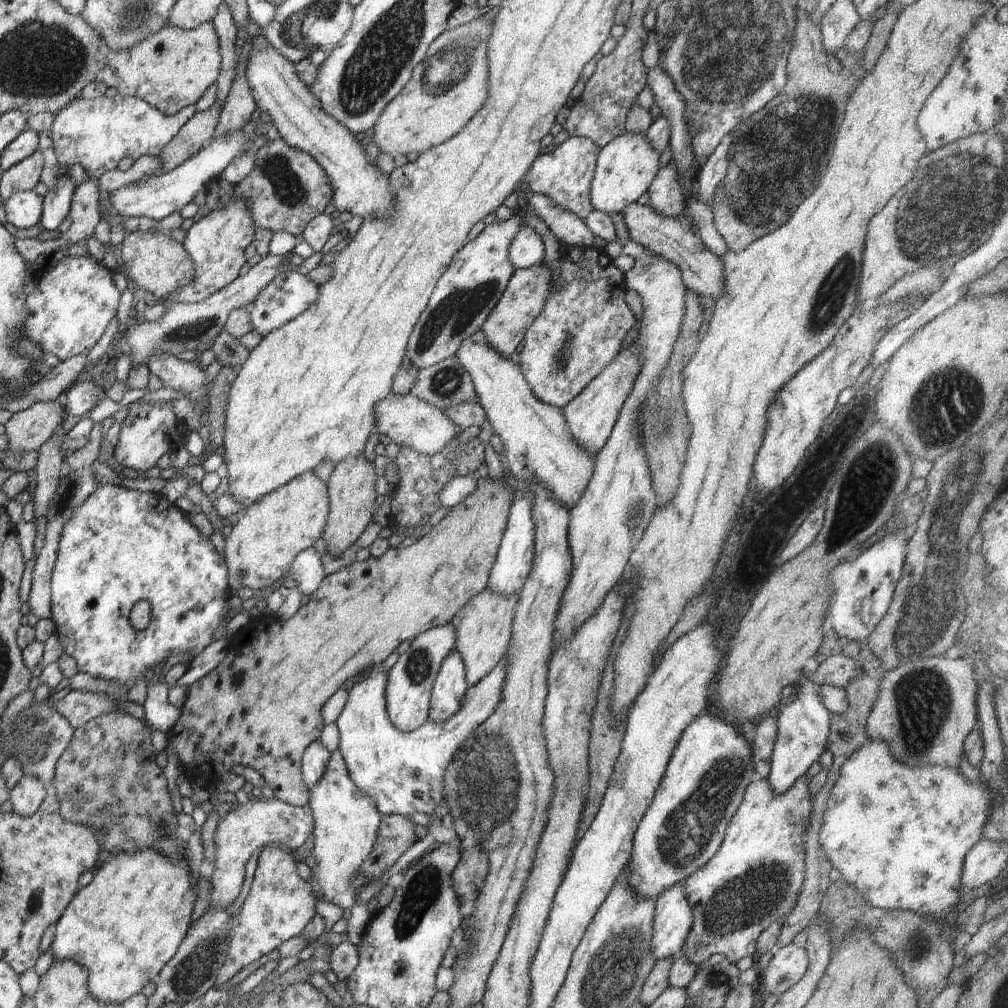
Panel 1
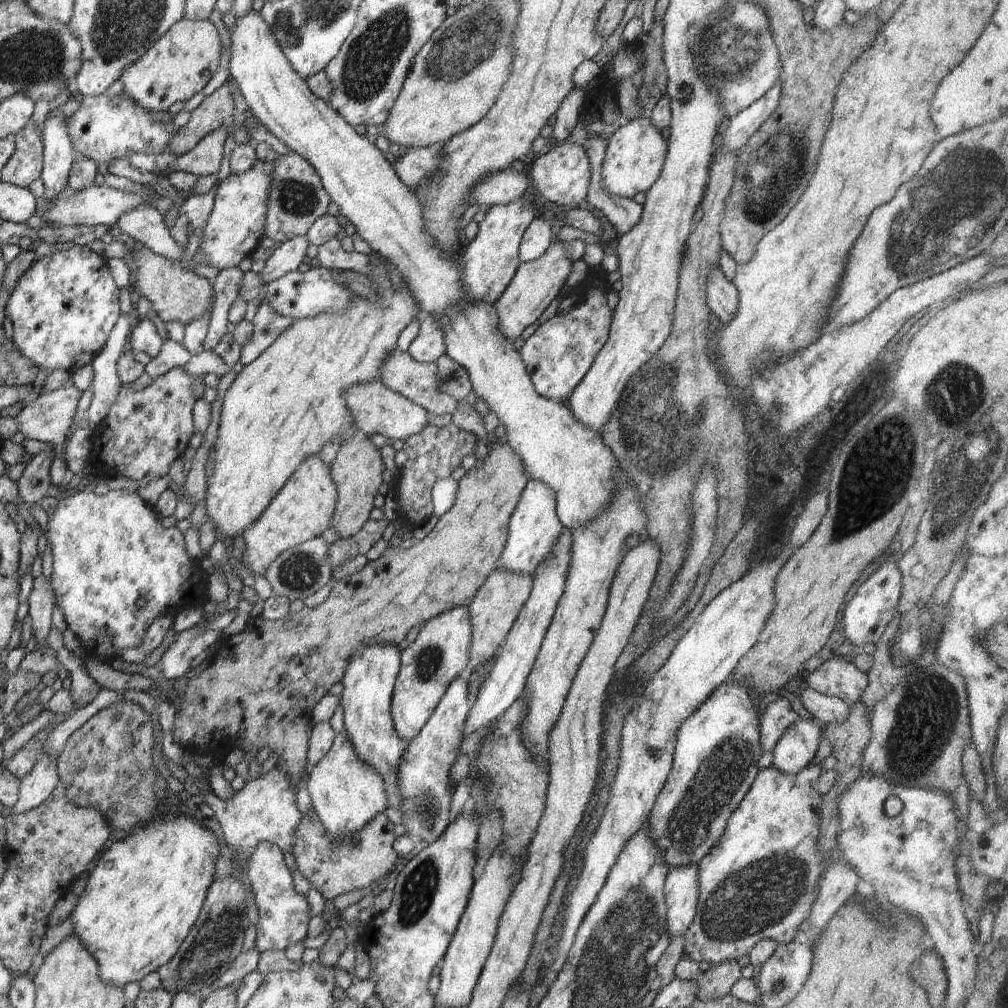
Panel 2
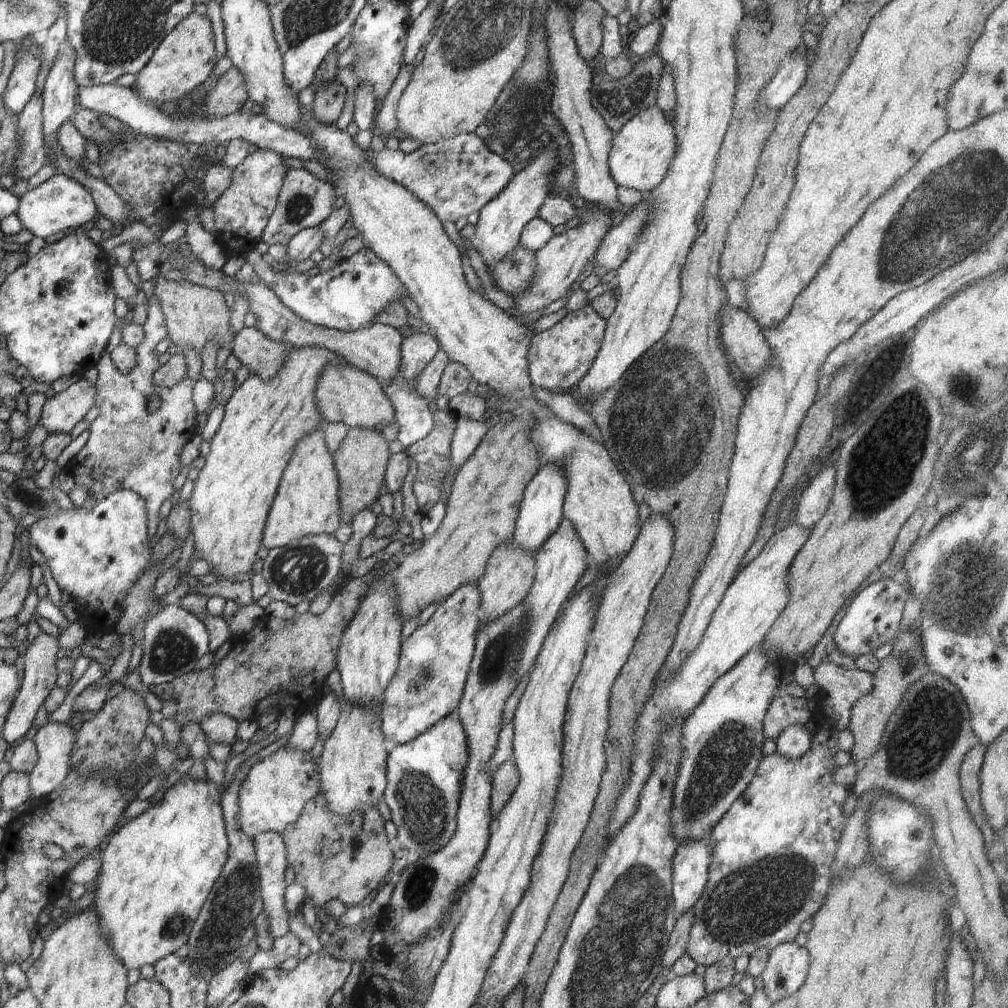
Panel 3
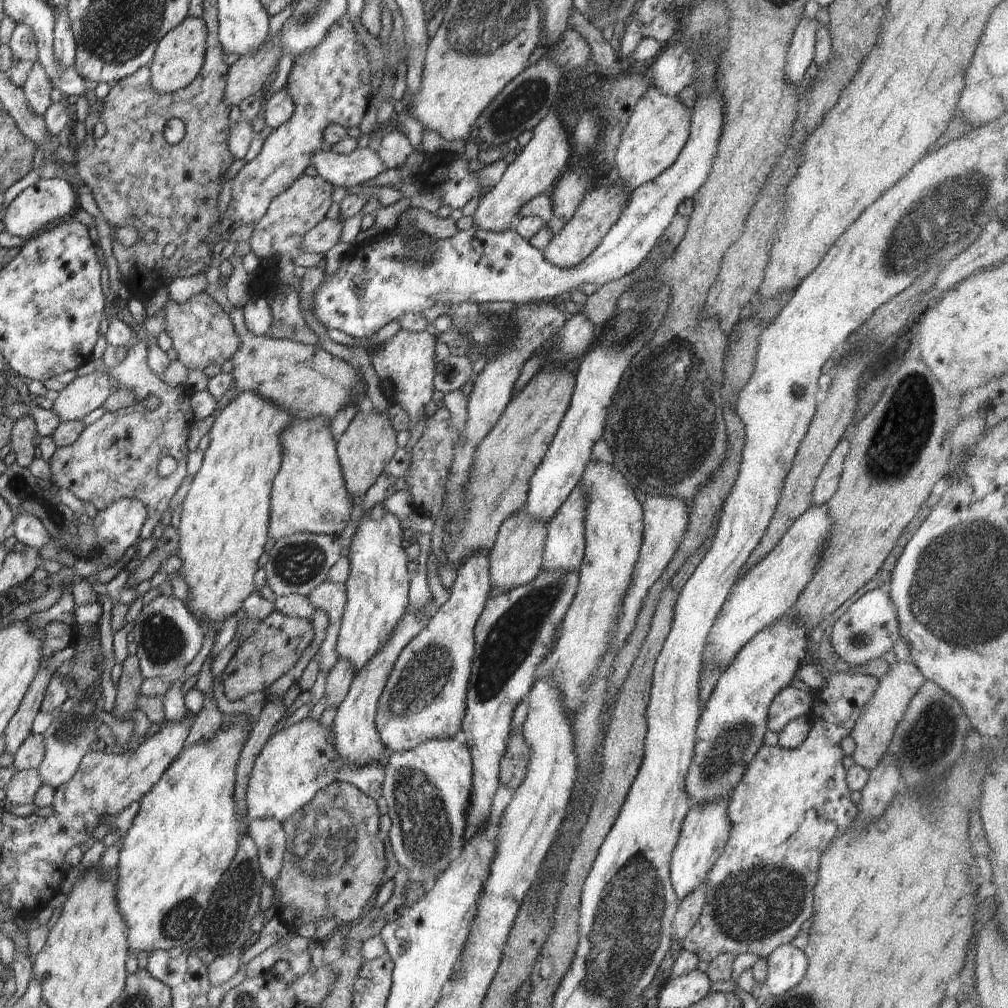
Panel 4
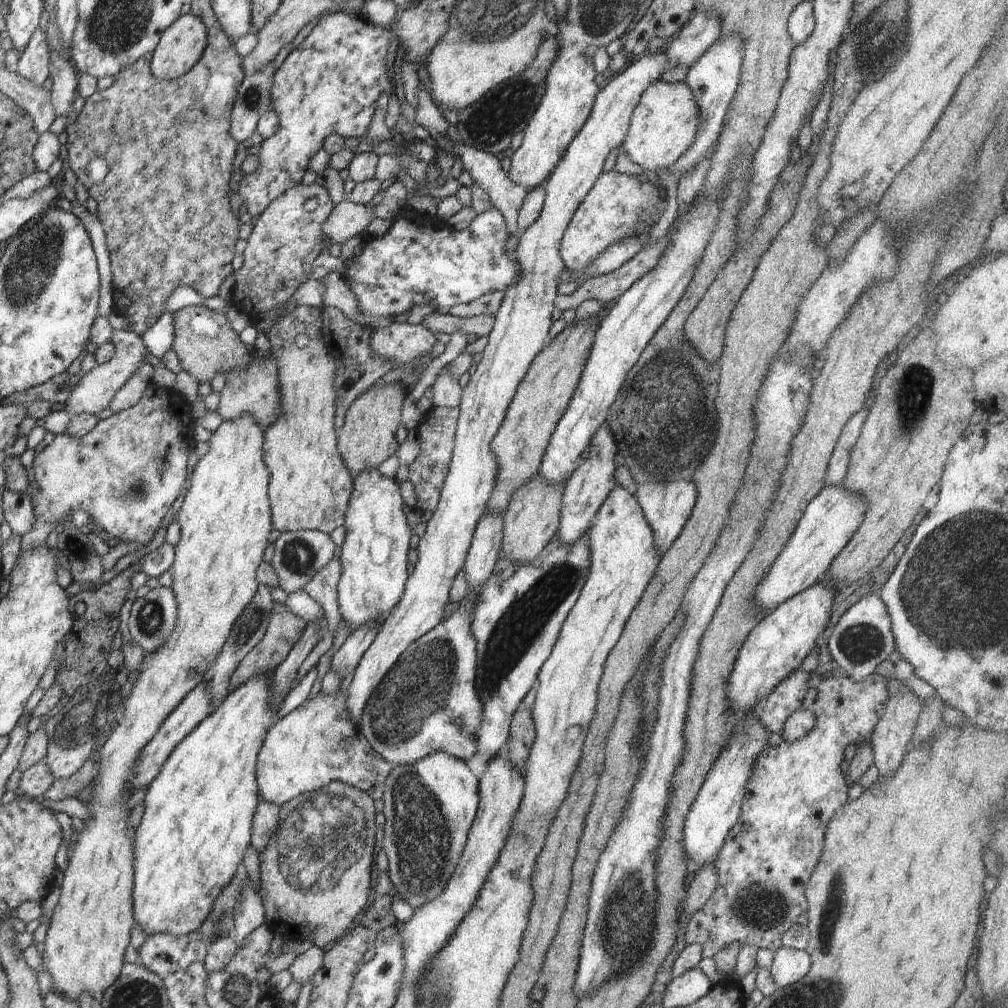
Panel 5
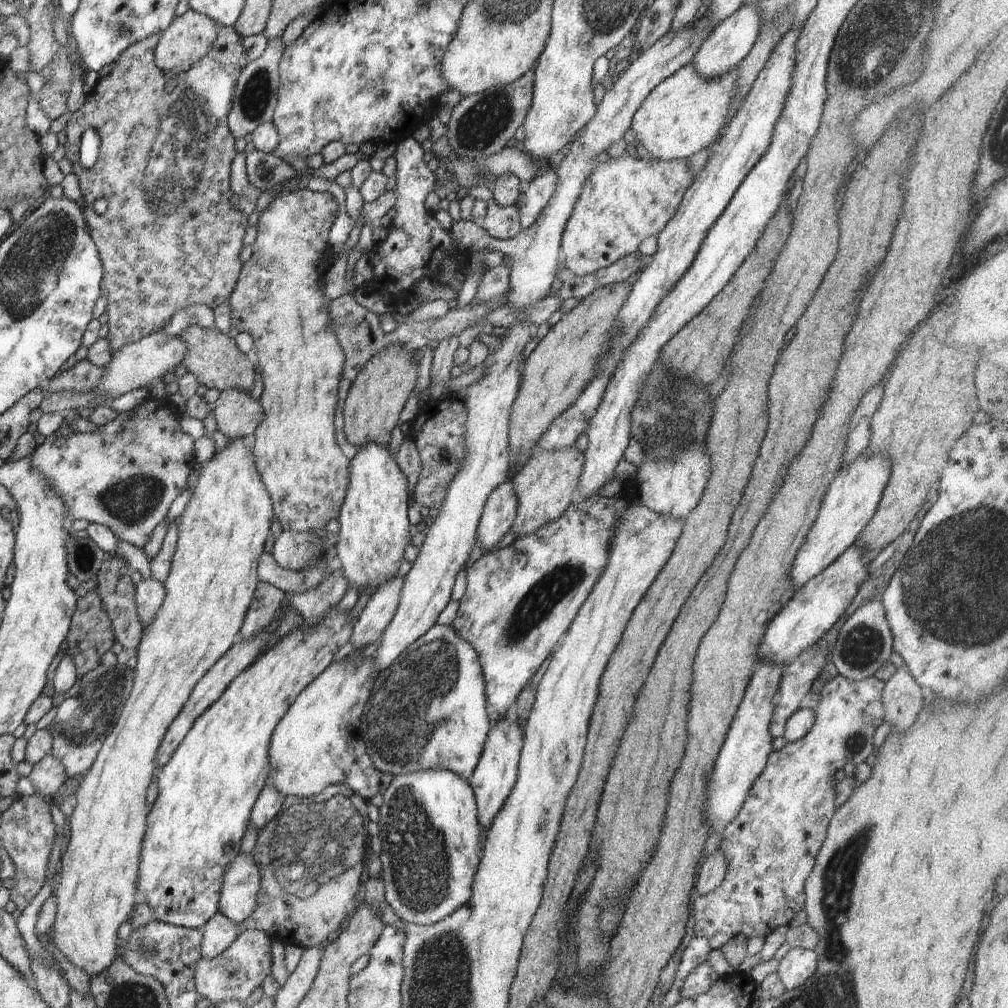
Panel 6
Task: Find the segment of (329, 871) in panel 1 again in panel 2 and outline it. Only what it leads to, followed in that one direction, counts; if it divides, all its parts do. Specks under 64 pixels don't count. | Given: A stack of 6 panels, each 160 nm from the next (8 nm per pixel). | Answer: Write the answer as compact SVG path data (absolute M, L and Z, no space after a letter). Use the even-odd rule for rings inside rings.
M345 730L335 735L332 748L326 756L310 767L307 788L313 809L326 832L335 839L358 832L377 814L391 806L382 776L358 756Z

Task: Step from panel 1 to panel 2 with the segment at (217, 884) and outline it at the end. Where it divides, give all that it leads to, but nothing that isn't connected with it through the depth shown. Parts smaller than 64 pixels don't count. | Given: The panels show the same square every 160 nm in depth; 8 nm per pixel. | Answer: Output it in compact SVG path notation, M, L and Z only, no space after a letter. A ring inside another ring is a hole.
M277 766L269 772L260 772L258 778L248 780L230 799L222 800L203 787L200 790L204 800L215 812L225 841L236 849L236 855L247 854L264 841L277 844L284 854L289 852L294 844L294 831L303 814L298 809L296 792L291 787L289 778Z

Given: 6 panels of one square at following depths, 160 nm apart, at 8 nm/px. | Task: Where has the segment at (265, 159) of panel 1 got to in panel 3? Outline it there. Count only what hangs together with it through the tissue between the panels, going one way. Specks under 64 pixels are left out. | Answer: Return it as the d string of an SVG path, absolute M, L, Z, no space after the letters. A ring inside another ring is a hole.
M289 168L277 198L276 208L268 219L260 241L269 245L287 245L302 229L319 226L332 214L338 193L330 182L318 179L306 169Z

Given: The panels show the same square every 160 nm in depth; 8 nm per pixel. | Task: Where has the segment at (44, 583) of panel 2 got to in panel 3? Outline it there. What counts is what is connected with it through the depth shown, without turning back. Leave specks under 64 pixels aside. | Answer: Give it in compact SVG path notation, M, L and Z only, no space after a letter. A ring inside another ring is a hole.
M42 630L34 643L29 646L24 658L24 676L3 726L2 737L4 737L4 740L10 747L15 746L31 735L33 732L33 720L36 712L38 712L38 708L44 704L44 700L52 692L52 689L62 682L55 667L55 663L61 654L58 640Z

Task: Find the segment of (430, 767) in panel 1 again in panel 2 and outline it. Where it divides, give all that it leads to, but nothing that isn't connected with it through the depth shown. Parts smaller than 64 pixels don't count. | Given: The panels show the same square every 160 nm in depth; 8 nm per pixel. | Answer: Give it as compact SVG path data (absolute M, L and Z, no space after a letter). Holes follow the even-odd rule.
M564 528L559 534L557 543L536 567L533 574L533 587L528 600L522 605L505 642L497 648L495 661L482 683L478 693L473 698L470 712L467 714L463 738L478 729L482 729L500 718L520 697L526 686L526 681L532 670L535 658L538 656L546 631L550 626L558 601L565 589L565 582L571 563L572 531ZM383 644L365 646L358 654L350 657L340 680L343 686L340 704L347 737L358 756L382 776L390 807L395 809L399 809L401 805L397 789L398 765L401 763L401 754L411 742L397 735L391 715L393 688L401 667L399 648L400 646Z

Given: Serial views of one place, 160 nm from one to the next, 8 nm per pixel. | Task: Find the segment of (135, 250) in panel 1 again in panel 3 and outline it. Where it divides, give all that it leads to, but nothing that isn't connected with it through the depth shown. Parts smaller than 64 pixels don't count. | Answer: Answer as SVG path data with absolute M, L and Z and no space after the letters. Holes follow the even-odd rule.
M158 274L154 295L158 297L162 312L165 316L167 336L181 351L192 347L199 351L208 341L217 341L218 348L224 348L233 341L233 332L229 323L229 308L225 303L225 296L216 289L202 287L186 281L166 281Z

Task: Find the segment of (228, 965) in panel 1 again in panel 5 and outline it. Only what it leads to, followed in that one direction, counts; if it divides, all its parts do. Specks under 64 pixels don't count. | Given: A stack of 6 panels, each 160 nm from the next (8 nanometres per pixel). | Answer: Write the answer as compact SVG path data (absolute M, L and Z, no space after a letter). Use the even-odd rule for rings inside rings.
M260 800L256 807L251 828L251 845L260 852L265 849L279 823L279 806Z

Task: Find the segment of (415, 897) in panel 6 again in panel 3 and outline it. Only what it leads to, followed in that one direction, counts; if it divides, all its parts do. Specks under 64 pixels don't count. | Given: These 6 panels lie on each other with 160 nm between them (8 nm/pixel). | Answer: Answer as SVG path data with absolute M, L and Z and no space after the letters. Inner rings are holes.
M456 712L440 719L413 741L396 745L388 753L383 800L392 812L398 830L395 838L402 849L423 859L448 844L457 827L456 815L468 759L467 736Z

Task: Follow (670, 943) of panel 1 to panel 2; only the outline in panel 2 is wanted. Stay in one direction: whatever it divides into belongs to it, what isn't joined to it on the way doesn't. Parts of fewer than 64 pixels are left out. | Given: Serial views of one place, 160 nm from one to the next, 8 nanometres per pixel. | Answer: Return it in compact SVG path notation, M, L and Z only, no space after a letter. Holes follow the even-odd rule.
M697 865L672 867L665 880L665 901L667 904L667 925L671 940L679 934L686 934L693 923L699 899L699 870Z

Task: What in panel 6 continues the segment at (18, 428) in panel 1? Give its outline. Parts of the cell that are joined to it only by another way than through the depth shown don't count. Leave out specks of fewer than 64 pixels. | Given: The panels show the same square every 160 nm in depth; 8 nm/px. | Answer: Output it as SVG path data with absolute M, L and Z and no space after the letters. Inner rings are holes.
M152 333L138 342L127 344L120 350L114 351L107 371L95 388L94 392L99 399L106 397L116 398L134 390L134 388L147 388L152 383L151 392L157 399L166 399L170 395L166 389L166 383L162 376L166 372L174 372L174 369L184 360L187 355L187 344L176 335L166 333Z

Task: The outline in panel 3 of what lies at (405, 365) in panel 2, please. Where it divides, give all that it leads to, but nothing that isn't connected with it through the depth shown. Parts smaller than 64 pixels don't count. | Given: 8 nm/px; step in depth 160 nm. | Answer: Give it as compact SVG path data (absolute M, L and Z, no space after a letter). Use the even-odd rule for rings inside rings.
M188 257L180 260L179 264L183 266L180 271L186 270L188 272L186 280L192 284L210 287L219 290L222 294L224 291L232 291L233 296L242 293L247 298L249 311L256 317L257 323L255 326L270 340L286 343L292 347L322 347L334 354L341 355L345 362L353 367L375 376L384 386L389 385L392 379L396 382L398 372L400 372L401 344L406 334L397 331L393 326L374 322L370 326L364 326L357 331L344 332L321 327L302 320L287 306L284 306L282 301L274 294L274 291L265 286L264 281L257 284L240 284L240 282L234 280L234 277L225 275L223 271L211 271L204 268L204 265L198 260L191 263ZM442 349L438 350L421 374L415 376L412 384L407 383L407 387L413 389L418 396L427 398L429 402L436 400L437 388L448 361L448 355Z

